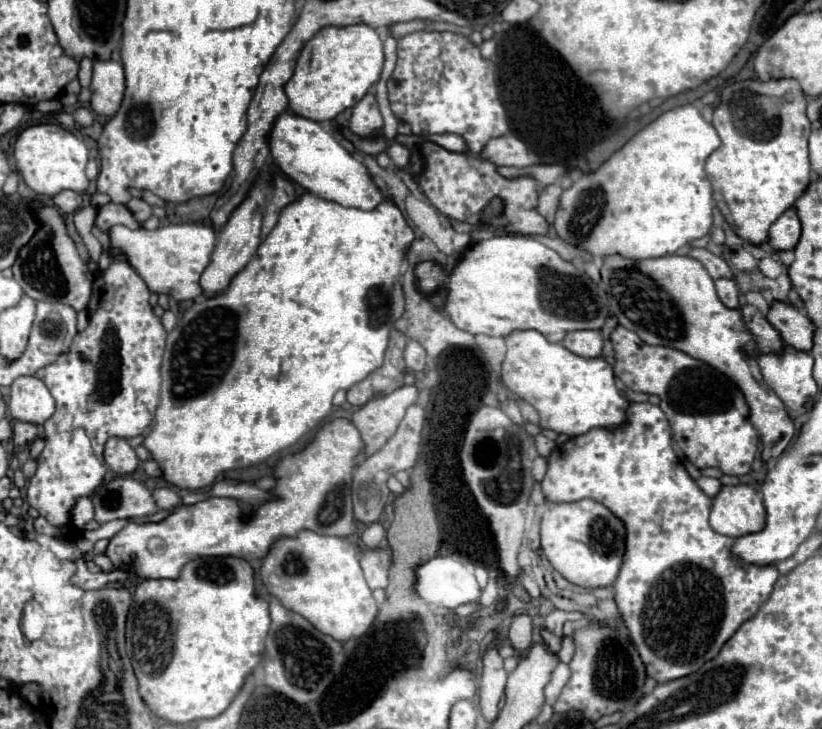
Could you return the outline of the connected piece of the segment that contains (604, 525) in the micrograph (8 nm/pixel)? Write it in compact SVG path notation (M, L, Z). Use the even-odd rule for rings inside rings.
M579 500L571 504L545 504L541 520L541 548L551 566L569 582L581 588L611 586L617 578L621 558L625 552L625 528L623 522L595 500ZM599 518L599 532L597 532ZM621 534L621 556L619 556Z

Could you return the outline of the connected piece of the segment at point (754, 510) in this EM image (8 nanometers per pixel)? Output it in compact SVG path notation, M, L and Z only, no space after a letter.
M745 484L723 486L713 498L711 528L723 536L739 538L745 534L761 532L765 528L765 506L761 496Z

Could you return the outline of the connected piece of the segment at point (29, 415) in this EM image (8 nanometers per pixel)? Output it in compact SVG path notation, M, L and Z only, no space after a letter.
M21 376L11 384L9 396L11 418L43 424L55 412L55 400L49 388L37 376Z

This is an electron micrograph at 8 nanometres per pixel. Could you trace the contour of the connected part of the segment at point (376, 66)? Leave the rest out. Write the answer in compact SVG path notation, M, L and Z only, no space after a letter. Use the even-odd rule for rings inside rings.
M351 24L341 28L325 26L309 40L309 60L305 46L297 58L295 74L285 84L289 108L293 108L297 116L315 122L329 122L343 110L353 108L367 90L379 82L383 62L383 42L369 24Z

